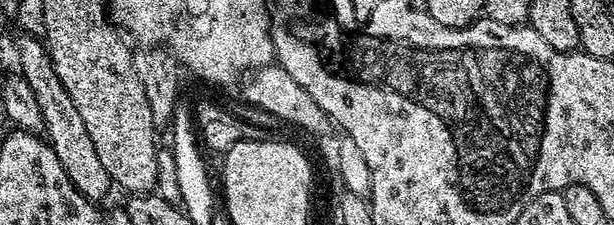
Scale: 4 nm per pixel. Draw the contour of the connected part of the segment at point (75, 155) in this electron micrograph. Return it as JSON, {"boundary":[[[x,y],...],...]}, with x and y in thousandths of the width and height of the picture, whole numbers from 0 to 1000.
{"boundary":[[[31,156],[29,178],[29,284],[33,333],[44,356],[52,391],[52,413],[59,427],[60,467],[70,511],[73,560],[72,604],[81,644],[81,662],[98,702],[98,738],[104,738],[104,773],[117,809],[137,880],[155,898],[166,898],[166,884],[178,862],[182,840],[182,804],[176,756],[163,724],[163,702],[156,684],[156,649],[150,649],[150,613],[143,600],[143,573],[137,560],[137,538],[130,529],[130,502],[124,493],[122,462],[111,400],[98,364],[91,311],[81,271],[81,240],[75,227],[75,200],[60,160]]]}

